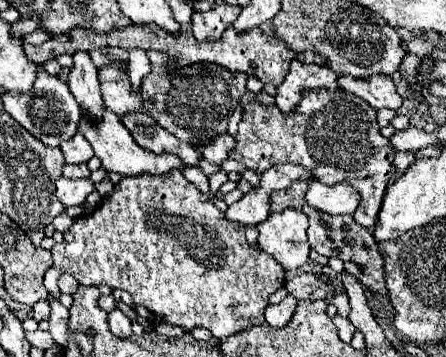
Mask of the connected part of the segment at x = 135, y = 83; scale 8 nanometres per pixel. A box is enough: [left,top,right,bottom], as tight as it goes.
[129,48,151,90]

